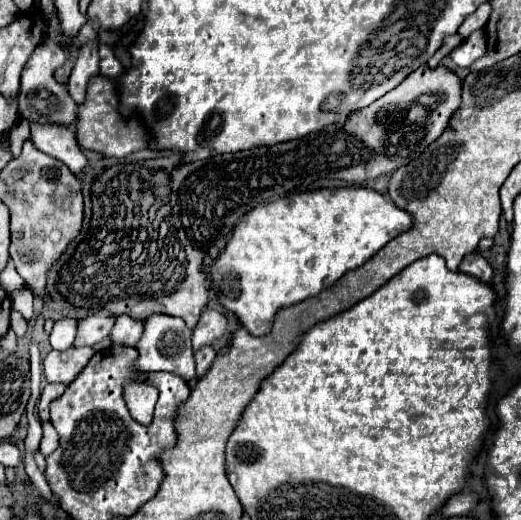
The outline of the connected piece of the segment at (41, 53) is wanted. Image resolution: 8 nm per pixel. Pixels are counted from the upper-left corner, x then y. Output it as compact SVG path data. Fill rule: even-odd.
M49 38L43 39L29 58L29 64L25 64L25 72L21 74L21 92L19 92L19 112L21 118L33 120L39 124L59 124L59 126L73 126L77 122L77 102L69 96L67 86L63 82L57 82L55 70L61 68L67 62L69 54L63 50L63 46L53 42Z

